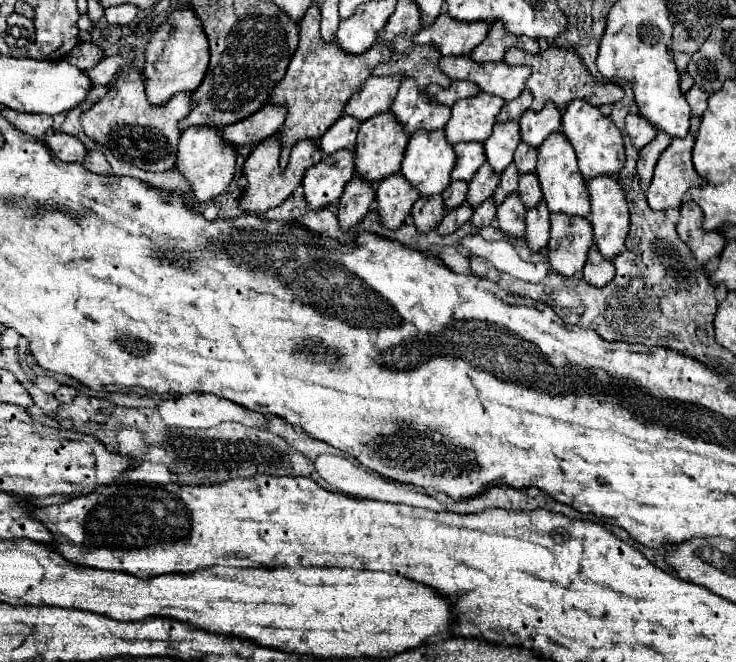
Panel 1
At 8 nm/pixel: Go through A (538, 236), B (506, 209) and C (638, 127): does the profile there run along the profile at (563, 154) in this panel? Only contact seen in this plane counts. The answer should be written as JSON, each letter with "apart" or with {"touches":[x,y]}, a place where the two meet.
{"A":{"touches":[546,207]},"B":"apart","C":"apart"}

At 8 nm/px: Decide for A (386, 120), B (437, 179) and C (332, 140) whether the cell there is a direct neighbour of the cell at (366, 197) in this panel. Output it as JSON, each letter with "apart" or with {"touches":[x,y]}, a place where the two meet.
{"A":{"touches":[365,179]},"B":"apart","C":"apart"}

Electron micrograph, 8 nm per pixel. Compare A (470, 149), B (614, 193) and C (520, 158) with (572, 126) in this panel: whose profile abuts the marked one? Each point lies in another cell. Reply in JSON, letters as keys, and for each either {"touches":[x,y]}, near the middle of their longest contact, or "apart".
{"A":"apart","B":{"touches":[600,175]},"C":"apart"}

